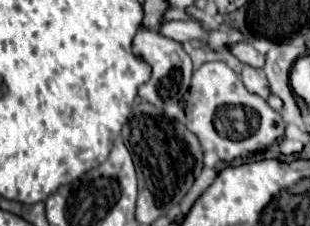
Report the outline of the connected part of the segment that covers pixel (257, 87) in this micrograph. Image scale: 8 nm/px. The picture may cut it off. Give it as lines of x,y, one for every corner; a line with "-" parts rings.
245,64
243,72
241,72
241,78
243,78
243,84
247,86
247,90
251,90
253,94
259,94
263,98
267,98
271,94
267,78
265,78
265,74
259,68
253,68
253,66

